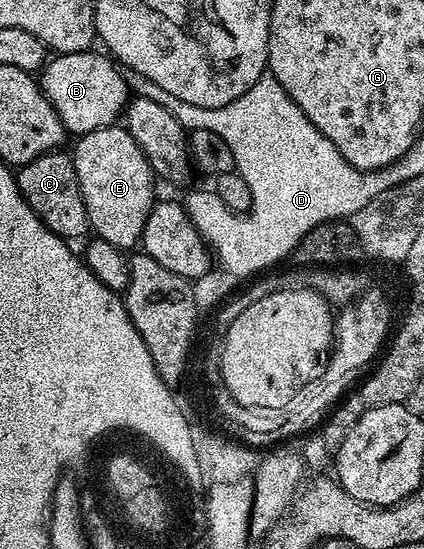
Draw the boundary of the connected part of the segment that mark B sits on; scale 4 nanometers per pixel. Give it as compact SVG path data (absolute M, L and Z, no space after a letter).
M91 49L67 55L55 54L40 72L42 91L48 97L52 109L56 109L67 132L74 137L92 133L98 127L115 126L119 122L120 116L125 112L126 104L132 95L130 88L126 86L119 64L109 54L97 55L96 52L97 50Z

